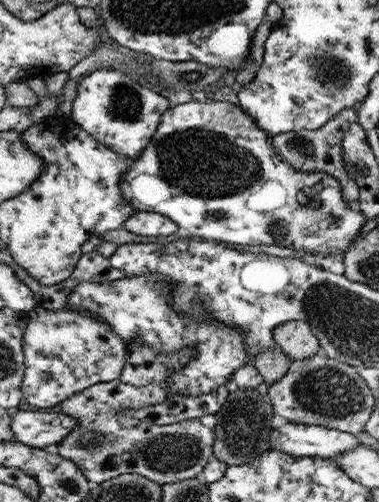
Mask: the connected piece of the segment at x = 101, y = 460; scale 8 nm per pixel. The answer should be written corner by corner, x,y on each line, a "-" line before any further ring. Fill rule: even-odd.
121,379
101,383
76,394
60,405
61,414
79,419
80,425
59,444
59,453
74,460
91,481
99,484
131,473
141,474
161,485
198,477
213,458
216,431
210,420
189,419
159,426
123,412
123,409
141,411
149,404
163,403
165,396
163,386
148,384
138,387

